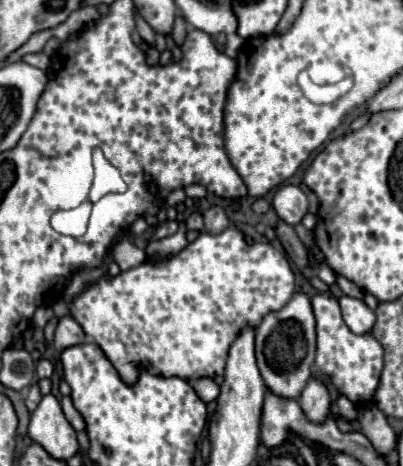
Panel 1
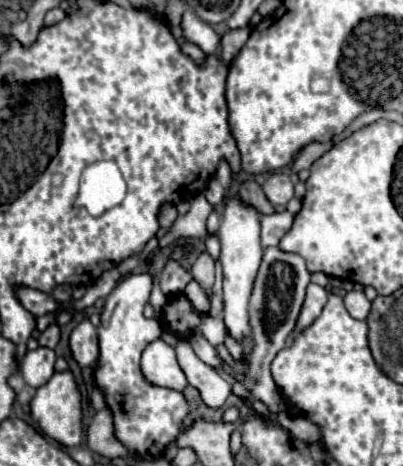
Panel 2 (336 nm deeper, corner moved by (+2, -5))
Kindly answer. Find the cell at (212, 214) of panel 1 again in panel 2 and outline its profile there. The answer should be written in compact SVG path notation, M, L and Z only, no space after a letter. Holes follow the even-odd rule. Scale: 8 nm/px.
M203 253L203 255L197 257L197 261L191 269L191 275L201 285L205 295L211 297L211 287L213 287L213 281L215 281L215 263L209 257L209 253Z

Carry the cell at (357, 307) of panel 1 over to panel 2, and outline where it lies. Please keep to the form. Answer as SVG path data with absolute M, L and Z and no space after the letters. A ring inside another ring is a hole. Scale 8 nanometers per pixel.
M349 291L345 295L345 307L351 317L355 319L367 319L371 311L371 301L365 297L363 291Z

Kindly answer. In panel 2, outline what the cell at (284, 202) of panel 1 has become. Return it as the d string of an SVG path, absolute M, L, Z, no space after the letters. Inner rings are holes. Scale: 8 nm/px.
M271 173L263 185L263 191L273 205L285 205L293 197L293 183L287 173Z

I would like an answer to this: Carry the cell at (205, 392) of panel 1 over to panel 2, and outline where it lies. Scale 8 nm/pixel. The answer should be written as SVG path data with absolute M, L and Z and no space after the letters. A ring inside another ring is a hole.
M157 339L147 345L141 355L141 373L151 385L183 391L187 385L185 373L181 371L175 349L167 345L163 339Z

